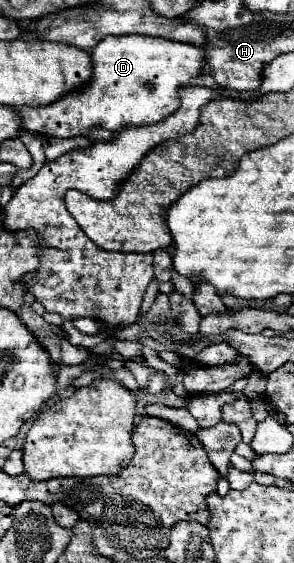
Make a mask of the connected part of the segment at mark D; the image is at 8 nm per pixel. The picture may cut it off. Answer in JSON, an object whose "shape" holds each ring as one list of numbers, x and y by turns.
{"shape":[[149,35,107,36,101,43,97,43,97,47,93,47,91,59,93,59,93,79,81,91,65,95,59,103,51,103,47,107,19,109,25,129,43,137,75,137,75,135,85,135,91,127,119,131,127,125,139,127,139,125,157,123,179,109,179,91,193,77,199,77,205,67,205,51,201,47,161,37,149,37]]}

